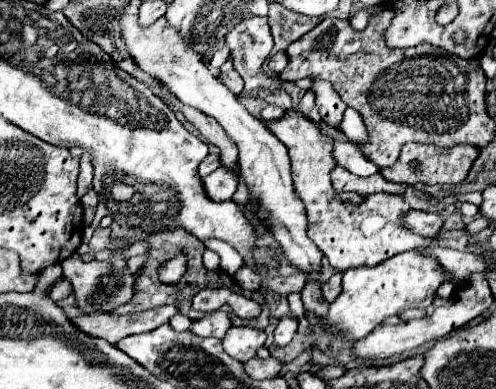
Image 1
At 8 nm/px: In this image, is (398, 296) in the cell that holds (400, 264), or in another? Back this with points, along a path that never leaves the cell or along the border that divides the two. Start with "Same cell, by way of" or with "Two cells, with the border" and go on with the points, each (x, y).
Same cell, by way of (402, 281)

